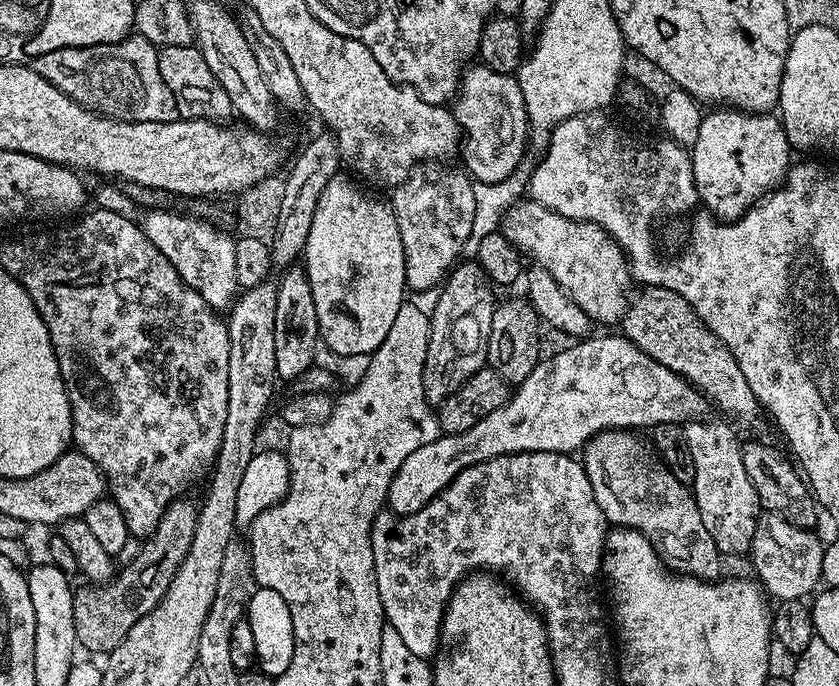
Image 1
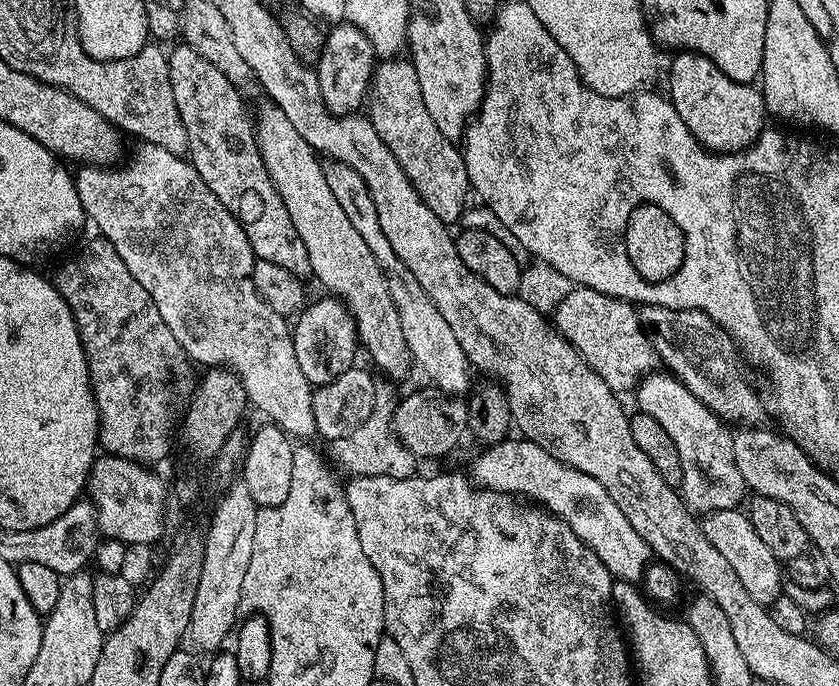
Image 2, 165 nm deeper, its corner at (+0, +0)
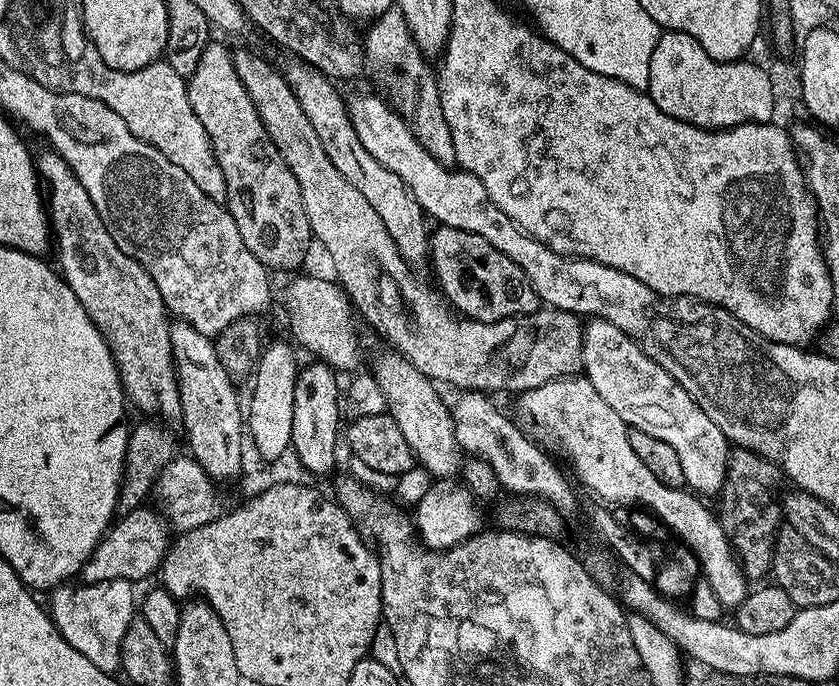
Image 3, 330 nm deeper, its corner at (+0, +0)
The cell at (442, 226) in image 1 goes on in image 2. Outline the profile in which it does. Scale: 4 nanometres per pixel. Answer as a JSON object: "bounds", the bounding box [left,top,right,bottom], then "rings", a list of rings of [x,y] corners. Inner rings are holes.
{"bounds":[368,58,470,225],"rings":[[[388,58],[381,61],[373,73],[373,83],[370,88],[370,104],[368,117],[378,131],[378,136],[386,143],[387,148],[399,162],[400,169],[406,174],[408,180],[414,186],[420,196],[420,200],[438,215],[440,221],[446,225],[453,225],[463,217],[466,208],[466,194],[469,195],[470,185],[466,166],[461,149],[451,140],[448,140],[430,115],[426,102],[422,99],[422,90],[418,83],[418,74],[414,70],[411,61],[401,58]]]}

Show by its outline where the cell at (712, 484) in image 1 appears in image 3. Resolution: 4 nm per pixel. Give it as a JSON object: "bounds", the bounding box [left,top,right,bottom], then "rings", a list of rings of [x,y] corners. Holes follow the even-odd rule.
{"bounds":[582,318,730,493],"rings":[[[599,318],[589,319],[583,329],[582,372],[590,386],[602,394],[606,406],[610,406],[610,410],[614,410],[614,414],[618,414],[629,428],[637,428],[646,434],[654,434],[654,438],[662,438],[662,442],[670,442],[674,454],[678,454],[678,462],[682,462],[685,485],[693,493],[719,493],[724,485],[730,455],[730,443],[722,430],[702,412],[672,374],[643,352],[631,335]]]}

